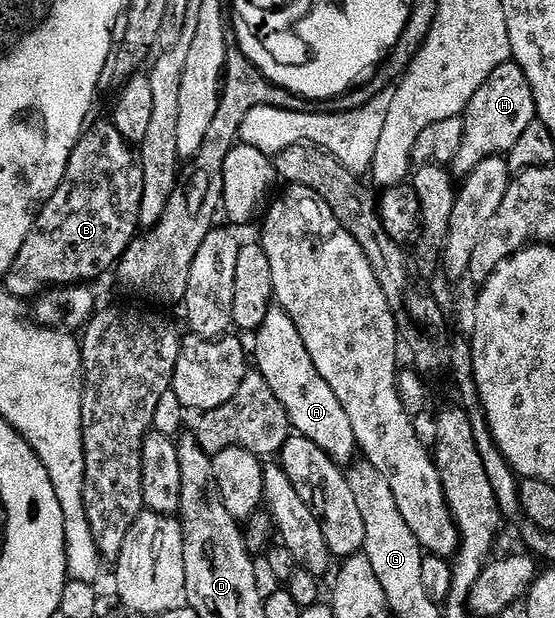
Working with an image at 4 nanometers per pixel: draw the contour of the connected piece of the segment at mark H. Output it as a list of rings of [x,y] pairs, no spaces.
[[[509,60],[493,71],[493,75],[476,91],[467,105],[463,117],[463,149],[472,149],[479,157],[496,156],[497,151],[508,151],[514,147],[525,129],[537,119],[533,91],[525,71]]]

